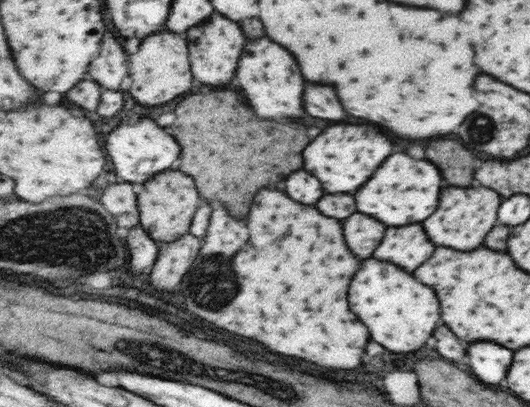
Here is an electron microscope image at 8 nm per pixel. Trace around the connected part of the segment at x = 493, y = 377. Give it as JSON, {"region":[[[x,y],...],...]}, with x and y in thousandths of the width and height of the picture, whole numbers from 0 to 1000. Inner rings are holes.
{"region":[[[889,843],[881,853],[881,887],[904,936],[938,946],[964,897],[964,862],[934,843]]]}

